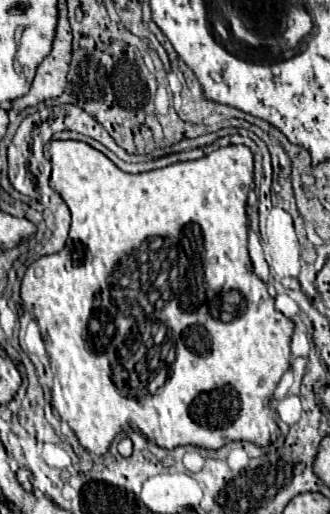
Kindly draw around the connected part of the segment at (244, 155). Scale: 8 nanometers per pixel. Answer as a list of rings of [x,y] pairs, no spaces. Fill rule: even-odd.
[[[55,140],[50,142],[50,160],[52,165],[52,176],[50,176],[50,186],[52,190],[56,190],[62,200],[68,204],[70,212],[72,212],[72,228],[70,228],[70,238],[68,238],[68,246],[58,252],[58,254],[50,254],[50,256],[42,256],[40,260],[32,262],[22,278],[22,303],[25,310],[32,310],[32,314],[36,316],[38,320],[38,326],[40,326],[40,332],[46,345],[46,352],[50,356],[50,364],[52,364],[52,370],[62,386],[62,394],[64,394],[64,400],[66,400],[66,406],[68,410],[64,410],[64,416],[62,420],[66,420],[70,424],[70,428],[74,430],[74,434],[78,436],[80,444],[88,450],[88,452],[94,452],[98,456],[102,456],[110,442],[114,440],[116,434],[128,431],[129,429],[140,430],[148,440],[154,440],[158,446],[162,448],[176,448],[176,446],[186,446],[186,444],[192,444],[192,446],[200,446],[200,448],[220,448],[228,442],[234,442],[234,440],[248,440],[256,446],[268,446],[270,444],[270,430],[268,430],[268,420],[270,420],[270,400],[272,400],[272,394],[276,390],[276,384],[278,380],[282,378],[282,374],[290,368],[290,336],[292,336],[292,320],[286,318],[282,312],[278,312],[274,308],[274,298],[268,294],[266,290],[266,284],[254,274],[254,268],[252,268],[252,262],[248,258],[248,224],[246,214],[246,200],[248,196],[248,190],[252,186],[252,170],[254,170],[254,164],[252,164],[252,152],[250,148],[246,146],[226,146],[226,148],[218,148],[214,150],[212,154],[204,156],[204,158],[198,158],[198,160],[192,160],[192,162],[178,162],[178,164],[172,164],[172,166],[166,166],[166,168],[160,168],[160,170],[150,170],[150,172],[142,172],[142,174],[126,174],[122,172],[120,168],[116,168],[102,152],[98,152],[96,148],[92,148],[90,144],[86,142],[80,142],[78,140]],[[126,366],[126,376],[122,372],[120,378],[118,376],[118,368],[124,370]]]

